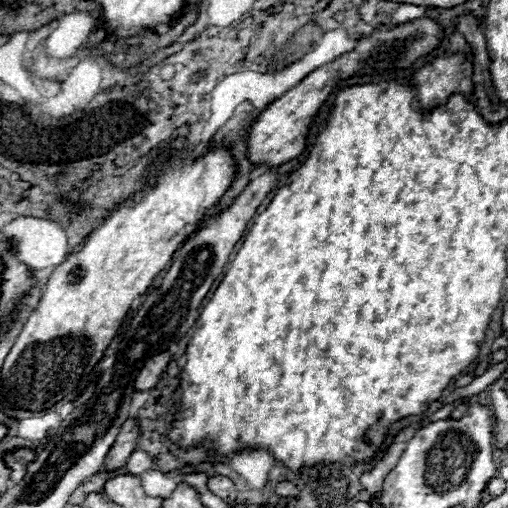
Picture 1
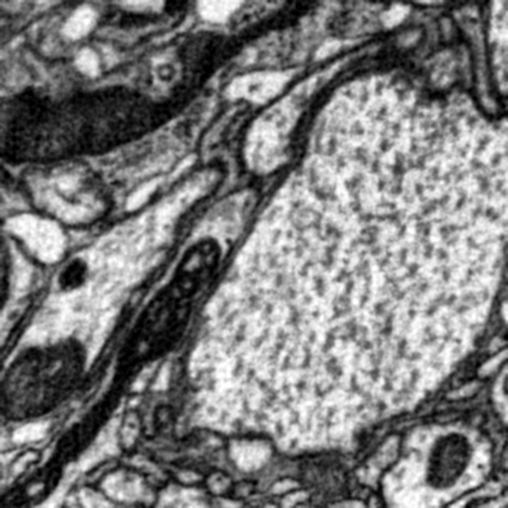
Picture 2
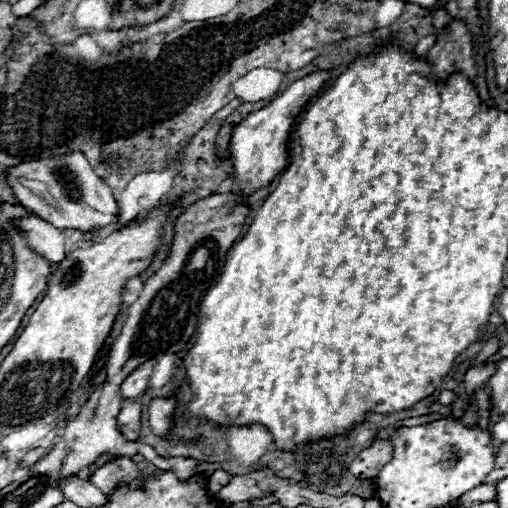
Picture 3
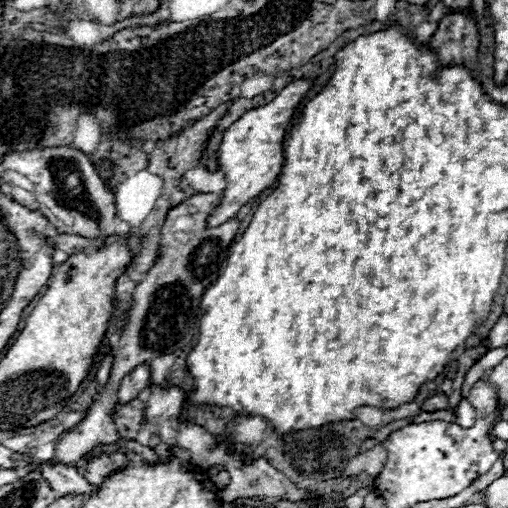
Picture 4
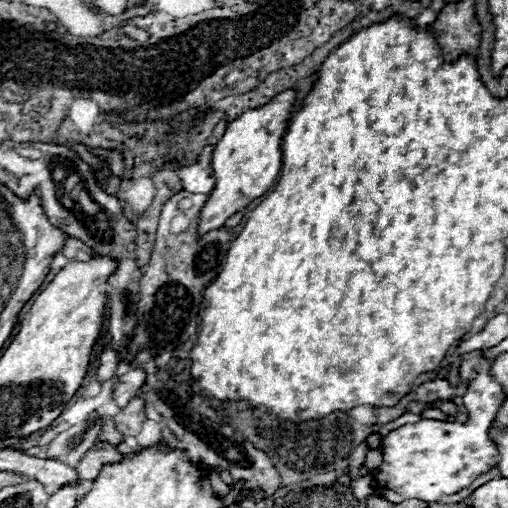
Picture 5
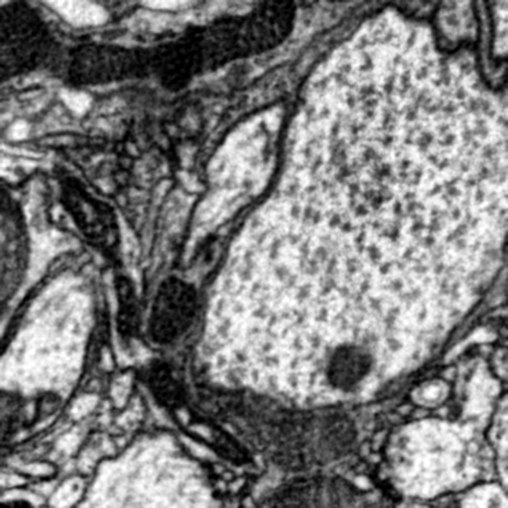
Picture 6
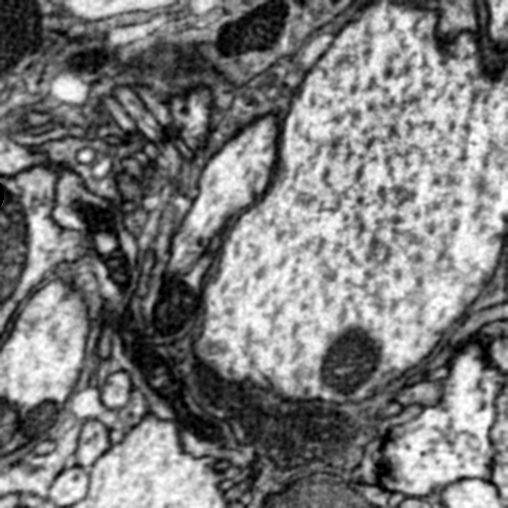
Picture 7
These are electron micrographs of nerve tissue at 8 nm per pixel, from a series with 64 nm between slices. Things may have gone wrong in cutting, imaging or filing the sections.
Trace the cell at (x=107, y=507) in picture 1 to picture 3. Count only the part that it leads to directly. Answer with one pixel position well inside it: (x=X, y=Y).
(x=83, y=492)

